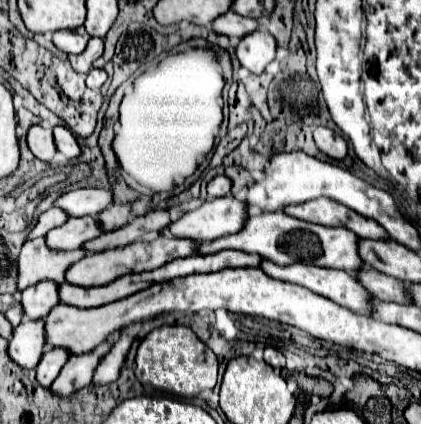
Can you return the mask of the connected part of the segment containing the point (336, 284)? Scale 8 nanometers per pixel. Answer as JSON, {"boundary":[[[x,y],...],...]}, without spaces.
{"boundary":[[[261,260],[259,268],[271,276],[271,278],[277,278],[277,280],[283,280],[283,282],[291,282],[291,284],[299,284],[315,294],[321,294],[323,298],[329,298],[331,302],[343,306],[343,308],[349,308],[349,310],[355,310],[355,312],[365,312],[369,314],[369,306],[367,306],[367,300],[371,298],[371,294],[355,280],[353,274],[349,272],[343,272],[343,270],[327,270],[327,268],[321,268],[321,266],[311,266],[311,264],[289,264],[289,266],[279,266],[271,260]]]}

